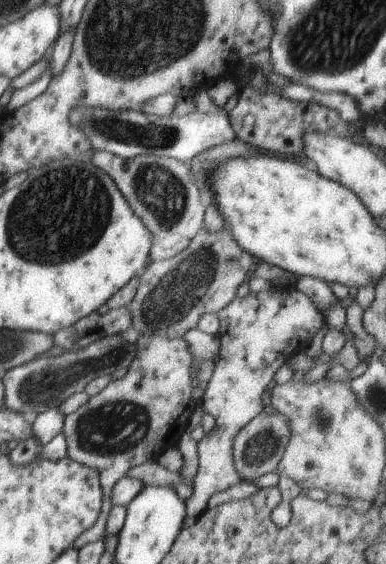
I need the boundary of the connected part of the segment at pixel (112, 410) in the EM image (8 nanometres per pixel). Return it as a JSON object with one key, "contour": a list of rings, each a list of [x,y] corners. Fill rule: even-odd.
{"contour":[[[141,335],[136,342],[136,358],[127,375],[112,382],[96,396],[66,416],[63,434],[67,440],[67,456],[99,474],[103,488],[103,504],[97,522],[80,534],[73,548],[103,540],[111,504],[113,486],[135,466],[156,460],[171,446],[176,446],[188,426],[188,419],[198,406],[191,396],[195,382],[191,380],[194,357],[184,338],[169,339],[157,335]]]}

